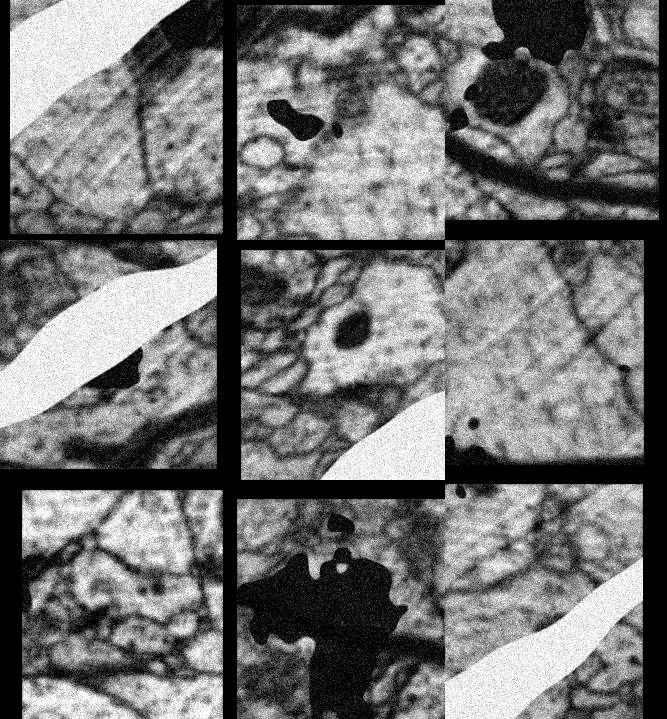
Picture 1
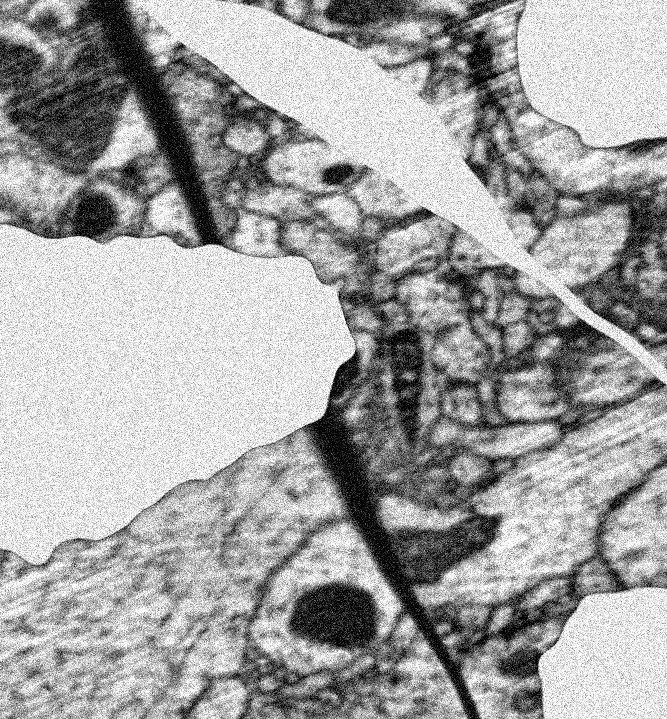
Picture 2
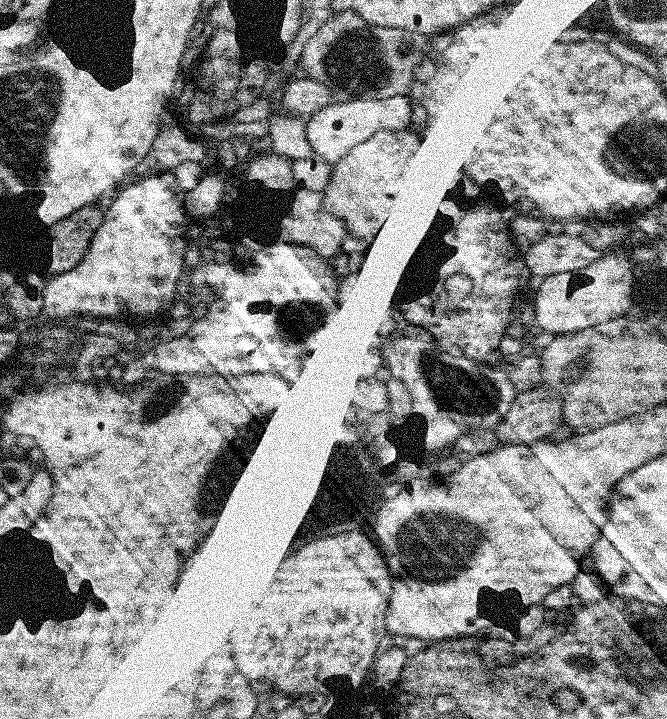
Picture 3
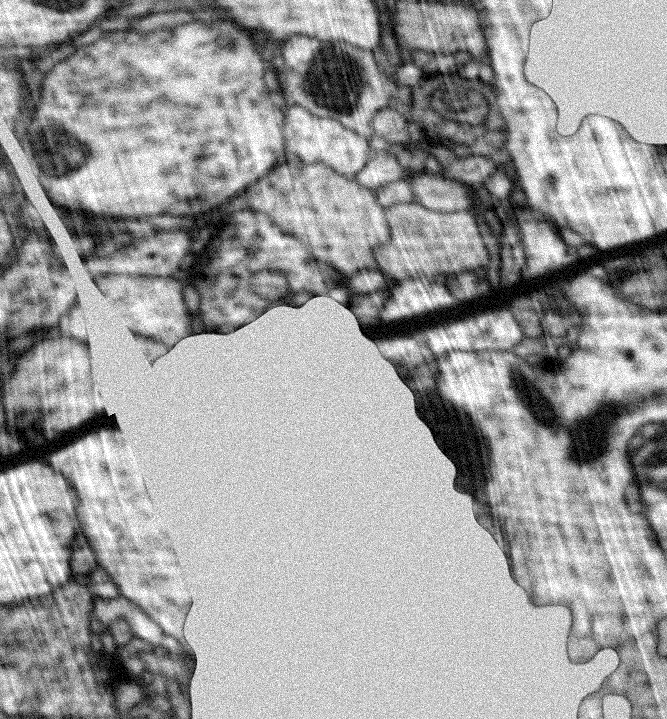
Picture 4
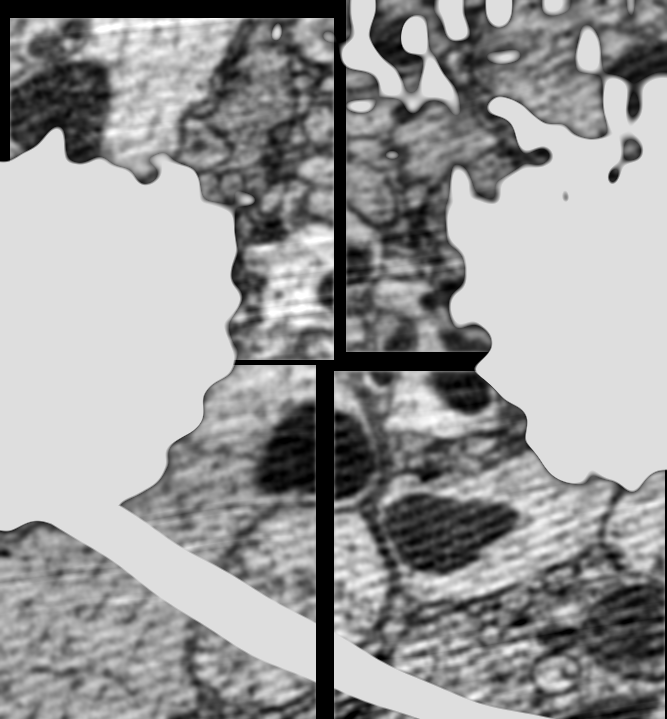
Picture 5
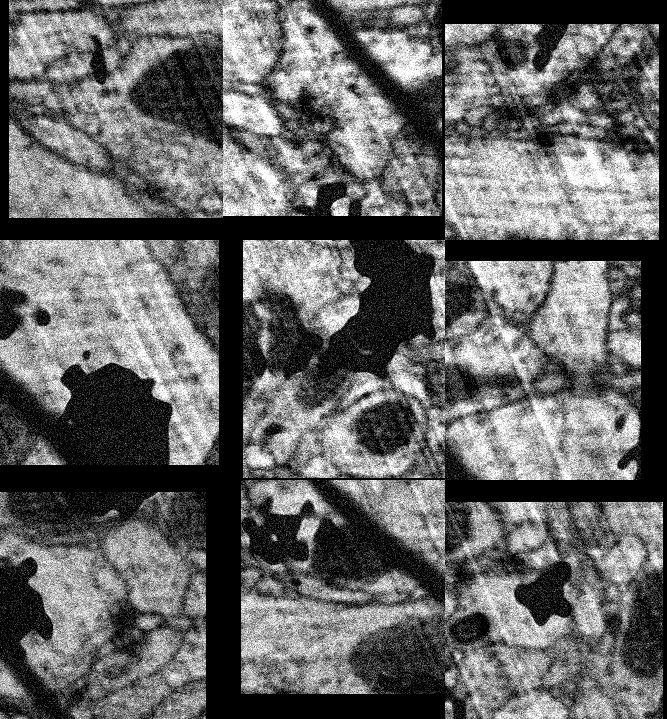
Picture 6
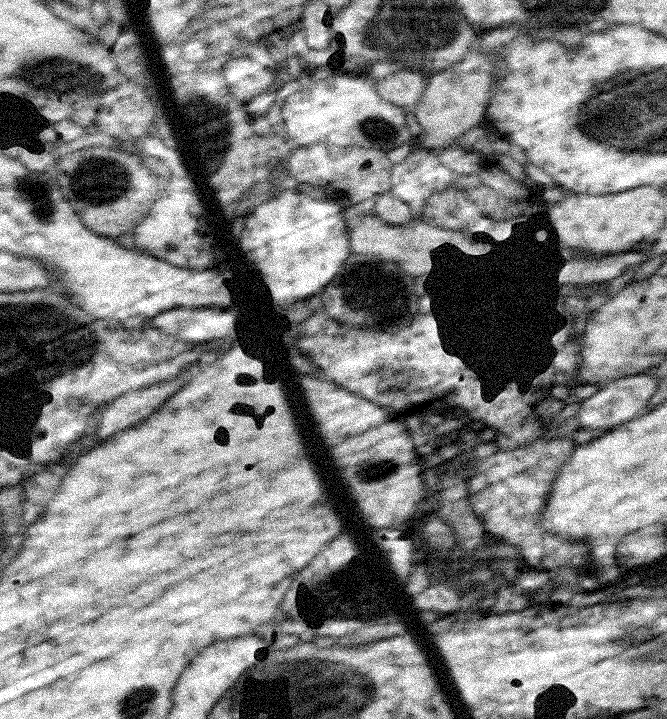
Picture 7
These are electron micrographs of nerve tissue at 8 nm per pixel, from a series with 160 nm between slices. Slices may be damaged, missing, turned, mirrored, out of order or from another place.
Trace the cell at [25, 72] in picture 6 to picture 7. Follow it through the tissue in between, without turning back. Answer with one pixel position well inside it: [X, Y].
[21, 206]

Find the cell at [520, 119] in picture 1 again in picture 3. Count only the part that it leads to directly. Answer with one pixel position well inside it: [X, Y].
[357, 59]

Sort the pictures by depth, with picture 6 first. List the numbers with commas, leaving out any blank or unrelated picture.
6, 7, 2, 5, 3, 4, 1

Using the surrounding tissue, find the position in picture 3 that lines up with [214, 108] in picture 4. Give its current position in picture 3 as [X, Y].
[513, 124]

